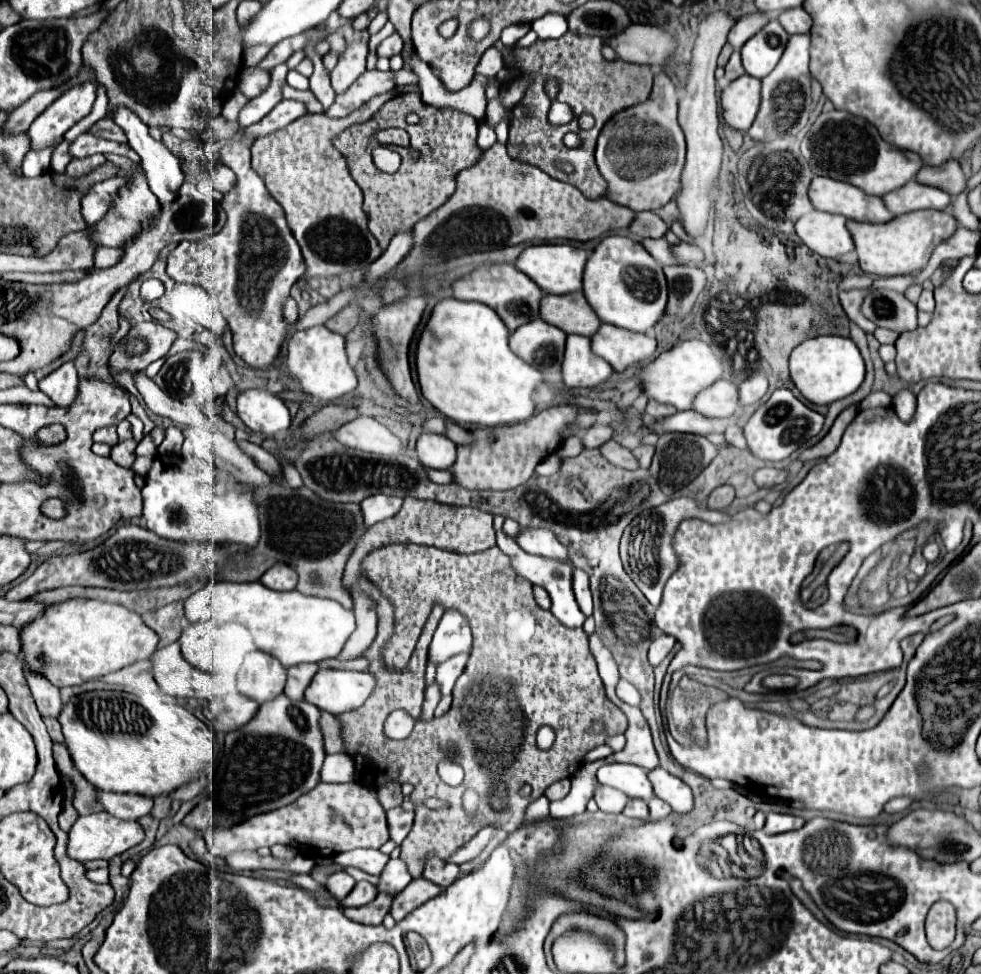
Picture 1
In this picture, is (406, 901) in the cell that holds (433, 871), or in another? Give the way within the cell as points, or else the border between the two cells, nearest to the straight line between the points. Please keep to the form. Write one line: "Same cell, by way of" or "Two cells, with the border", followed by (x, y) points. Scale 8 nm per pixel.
Two cells, with the border (421, 877), (423, 877), (425, 880), (429, 880), (429, 882), (432, 882), (433, 884), (437, 884), (437, 886), (440, 886), (443, 889)

